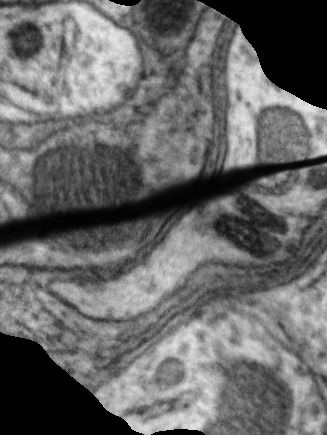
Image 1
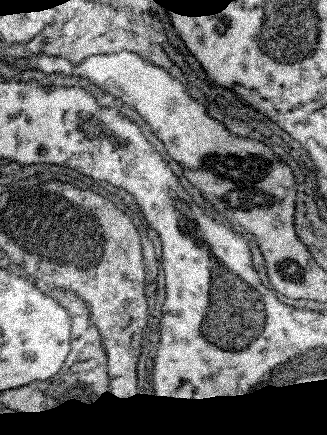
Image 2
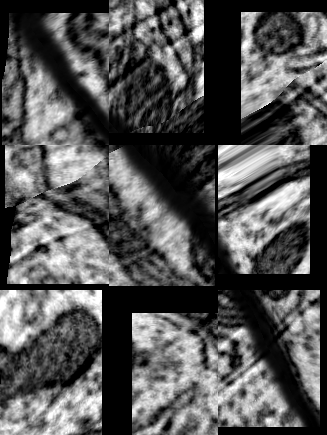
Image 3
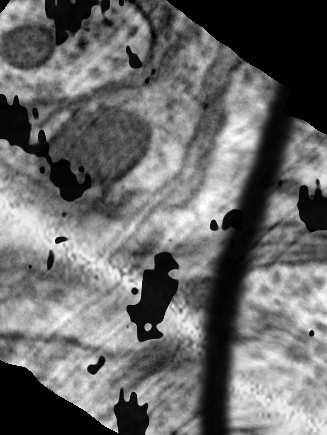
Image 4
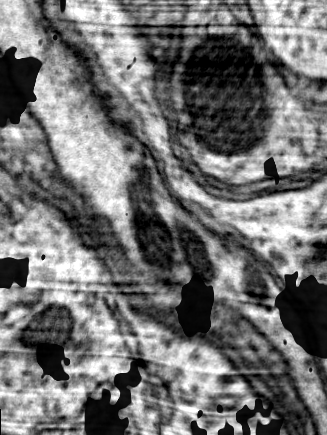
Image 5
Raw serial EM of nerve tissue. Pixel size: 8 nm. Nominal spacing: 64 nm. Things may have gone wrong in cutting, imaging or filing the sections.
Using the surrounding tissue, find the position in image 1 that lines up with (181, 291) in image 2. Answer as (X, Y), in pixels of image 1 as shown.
(236, 156)

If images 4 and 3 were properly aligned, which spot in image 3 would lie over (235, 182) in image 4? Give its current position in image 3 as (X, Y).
(230, 229)

